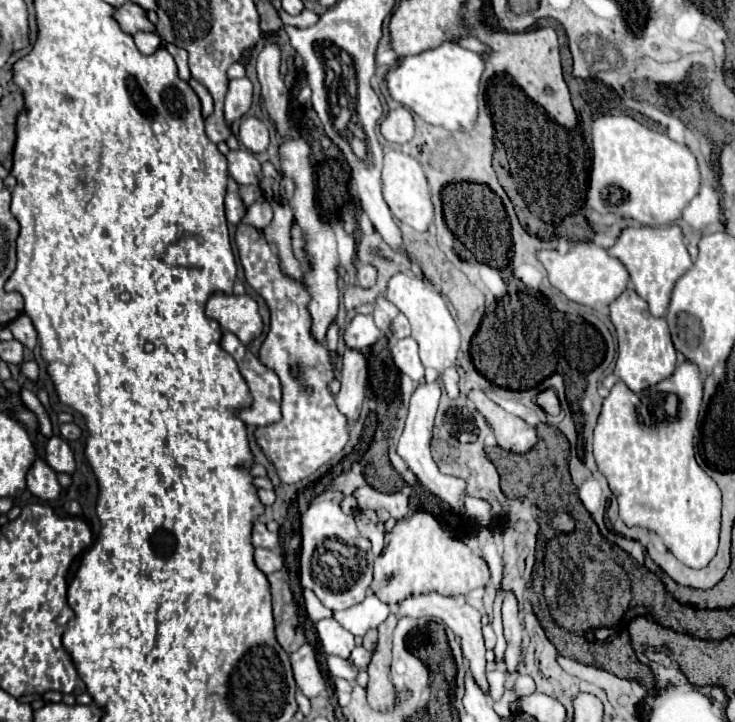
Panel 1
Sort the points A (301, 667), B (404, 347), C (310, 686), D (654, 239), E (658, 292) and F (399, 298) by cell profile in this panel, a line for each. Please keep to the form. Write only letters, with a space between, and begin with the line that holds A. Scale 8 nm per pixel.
A C
B
D E
F

